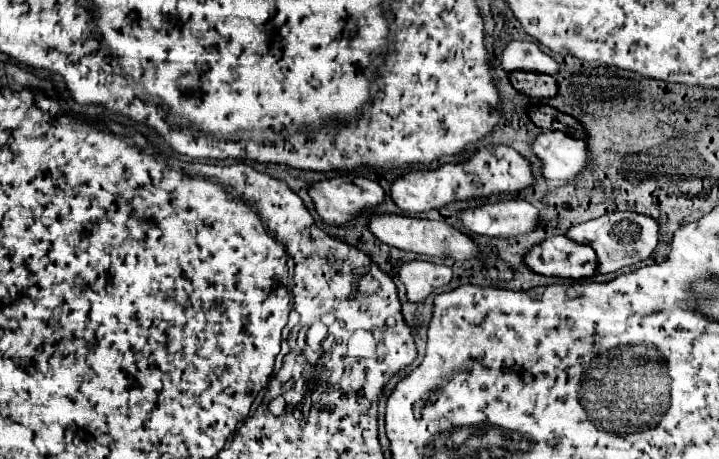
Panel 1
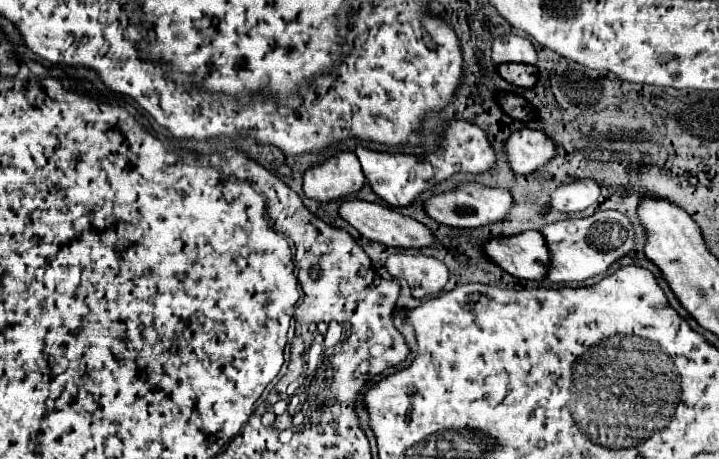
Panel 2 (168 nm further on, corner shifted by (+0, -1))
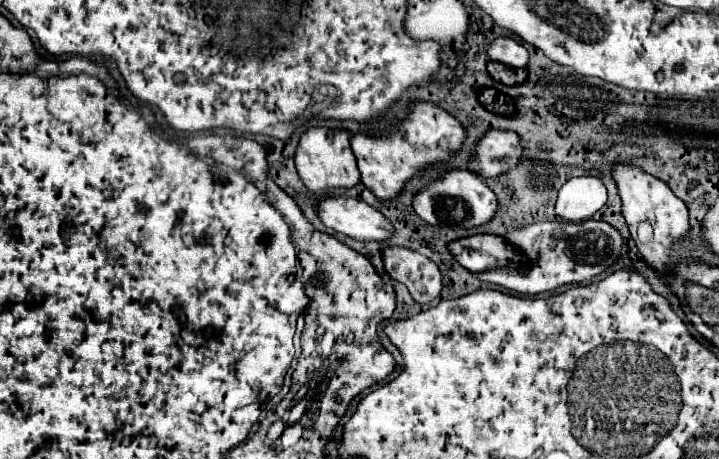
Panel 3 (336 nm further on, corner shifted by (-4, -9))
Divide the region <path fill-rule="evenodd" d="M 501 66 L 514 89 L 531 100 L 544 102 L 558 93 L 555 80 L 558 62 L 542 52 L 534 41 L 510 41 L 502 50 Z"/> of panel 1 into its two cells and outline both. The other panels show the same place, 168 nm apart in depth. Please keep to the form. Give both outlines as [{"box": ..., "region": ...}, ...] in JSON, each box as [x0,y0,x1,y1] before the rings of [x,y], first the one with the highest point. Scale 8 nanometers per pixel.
[{"box":[501,41,558,75],"region":[[[510,41],[501,54],[501,66],[506,73],[514,71],[556,75],[558,62],[540,50],[534,41]]]},{"box":[508,71,558,102],"region":[[[514,71],[508,73],[508,79],[515,90],[529,96],[531,100],[544,102],[558,93],[555,75]]]}]

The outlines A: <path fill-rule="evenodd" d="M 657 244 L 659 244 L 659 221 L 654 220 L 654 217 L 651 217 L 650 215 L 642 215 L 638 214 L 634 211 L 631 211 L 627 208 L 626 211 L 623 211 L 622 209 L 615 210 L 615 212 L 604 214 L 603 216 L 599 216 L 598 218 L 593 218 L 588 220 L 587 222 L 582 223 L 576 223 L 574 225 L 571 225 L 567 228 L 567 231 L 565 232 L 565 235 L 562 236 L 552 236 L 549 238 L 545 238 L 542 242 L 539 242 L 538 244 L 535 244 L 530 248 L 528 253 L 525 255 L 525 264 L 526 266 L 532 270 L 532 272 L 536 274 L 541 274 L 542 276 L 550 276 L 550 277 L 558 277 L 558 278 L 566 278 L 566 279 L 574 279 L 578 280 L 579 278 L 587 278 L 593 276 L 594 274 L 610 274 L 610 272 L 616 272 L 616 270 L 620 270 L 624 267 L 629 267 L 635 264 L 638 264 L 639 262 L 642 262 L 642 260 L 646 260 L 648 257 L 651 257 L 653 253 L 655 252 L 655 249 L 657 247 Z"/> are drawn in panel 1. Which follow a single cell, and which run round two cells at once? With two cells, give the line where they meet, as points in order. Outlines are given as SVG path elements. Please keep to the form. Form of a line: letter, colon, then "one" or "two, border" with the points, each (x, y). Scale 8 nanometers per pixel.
A: two, border (564, 235), (578, 243), (588, 245), (593, 250), (596, 256), (597, 272)

